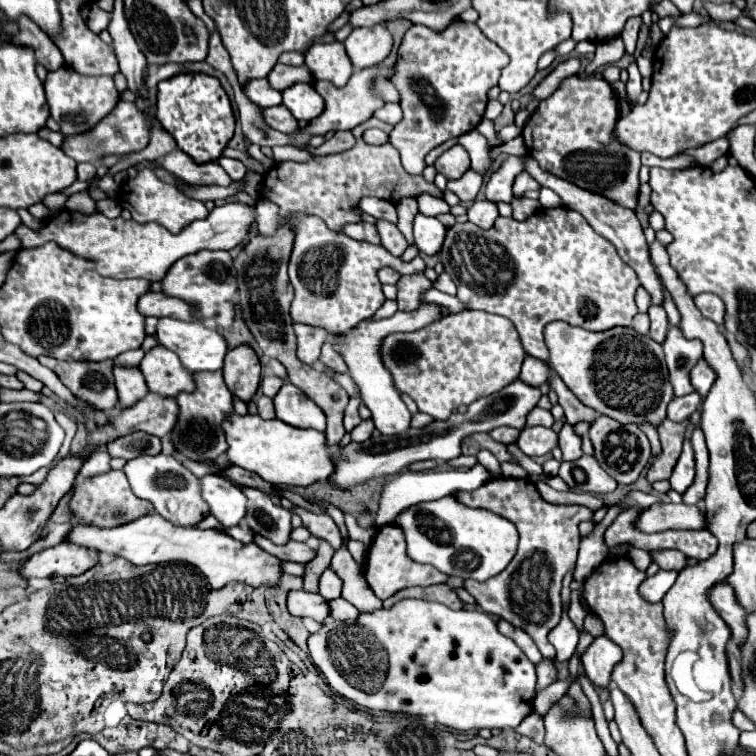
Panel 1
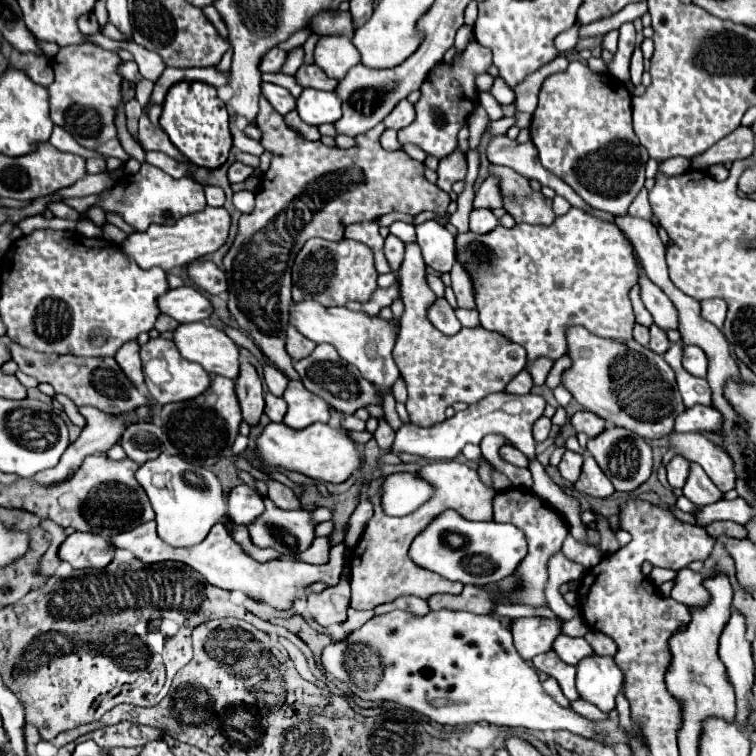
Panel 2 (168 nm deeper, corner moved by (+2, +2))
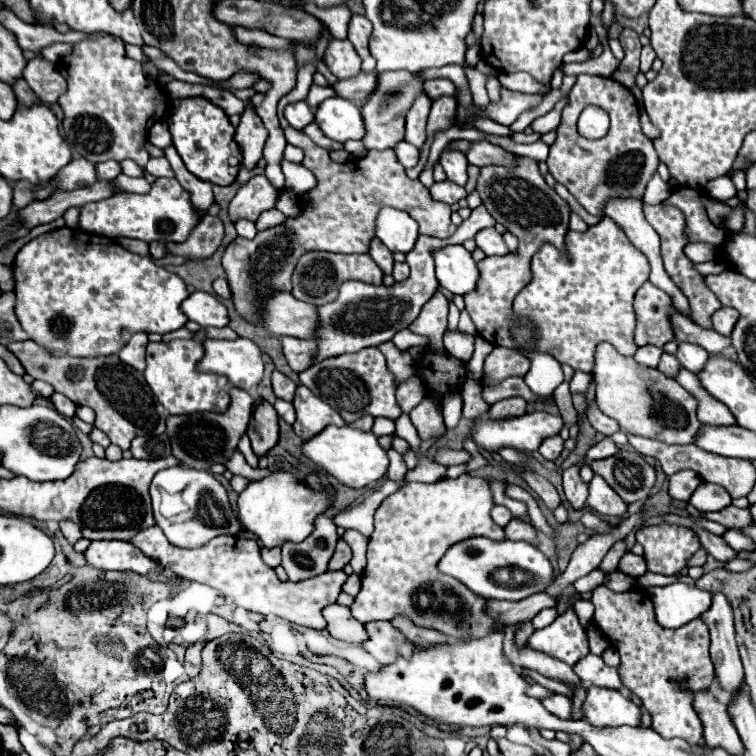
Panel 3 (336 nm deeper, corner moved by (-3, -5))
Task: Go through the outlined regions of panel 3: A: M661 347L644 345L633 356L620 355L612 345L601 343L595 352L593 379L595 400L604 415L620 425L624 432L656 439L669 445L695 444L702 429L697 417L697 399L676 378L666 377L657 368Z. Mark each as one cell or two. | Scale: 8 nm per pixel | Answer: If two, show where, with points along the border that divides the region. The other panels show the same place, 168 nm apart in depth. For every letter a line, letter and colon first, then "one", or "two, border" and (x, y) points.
A: two, border (633, 356), (639, 364), (656, 368)

